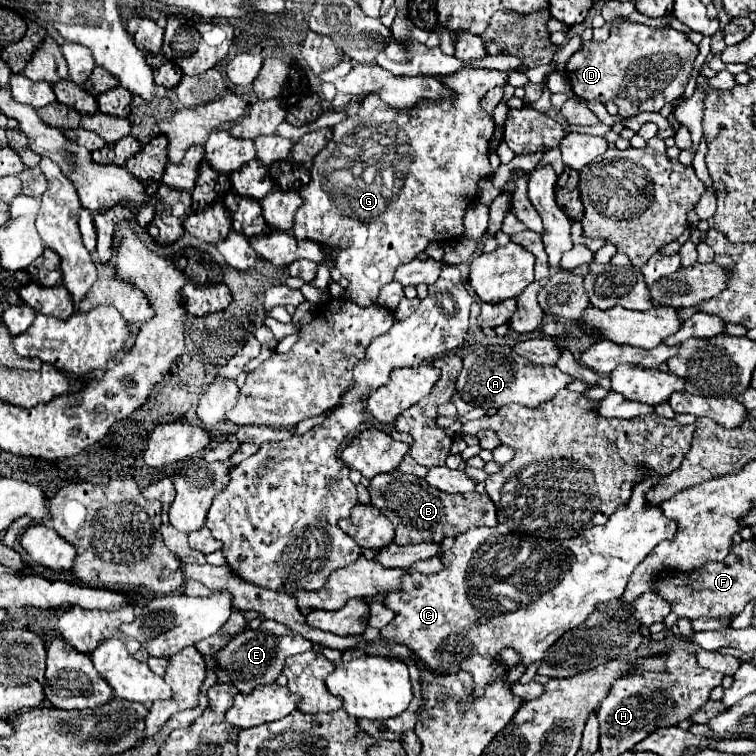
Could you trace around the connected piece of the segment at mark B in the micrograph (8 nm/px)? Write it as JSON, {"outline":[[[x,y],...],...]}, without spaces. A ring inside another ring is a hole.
{"outline":[[[400,470],[378,474],[368,486],[372,506],[376,506],[396,530],[394,542],[398,546],[422,544],[422,542],[442,542],[448,536],[460,536],[462,532],[478,526],[496,526],[496,508],[486,494],[466,492],[466,494],[446,494],[430,488],[424,478],[414,474],[404,474]]]}

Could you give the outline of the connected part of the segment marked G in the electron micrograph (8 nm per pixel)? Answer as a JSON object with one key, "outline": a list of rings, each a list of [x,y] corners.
{"outline":[[[462,68],[458,72],[454,72],[452,76],[440,76],[438,80],[450,90],[448,96],[440,98],[440,100],[422,100],[420,104],[416,104],[414,108],[390,108],[384,100],[380,100],[378,94],[368,94],[364,100],[362,100],[362,106],[360,106],[360,112],[354,116],[354,118],[346,118],[342,122],[338,122],[332,132],[332,140],[328,142],[328,146],[316,154],[314,158],[314,164],[310,168],[310,184],[306,184],[306,188],[300,190],[300,194],[304,196],[304,204],[302,208],[298,208],[296,216],[294,216],[294,228],[292,228],[292,234],[298,236],[298,238],[310,238],[310,240],[318,240],[320,244],[326,246],[326,250],[332,252],[334,260],[336,260],[336,268],[342,272],[342,276],[350,282],[350,286],[346,288],[346,296],[366,308],[366,306],[372,306],[378,302],[378,296],[380,296],[380,290],[394,280],[394,272],[400,264],[406,264],[410,260],[416,258],[418,252],[422,252],[430,242],[446,242],[450,238],[456,238],[464,232],[464,224],[462,224],[462,218],[464,218],[464,212],[468,210],[470,204],[474,204],[476,200],[476,184],[482,176],[490,176],[492,174],[492,168],[490,168],[490,162],[488,162],[488,142],[494,134],[494,120],[492,116],[486,111],[482,110],[479,101],[488,90],[496,88],[496,86],[506,86],[508,82],[508,76],[510,76],[510,70],[506,72],[500,72],[500,70],[486,70],[486,68]]]}

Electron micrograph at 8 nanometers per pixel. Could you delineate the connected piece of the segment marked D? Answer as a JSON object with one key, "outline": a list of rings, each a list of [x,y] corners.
{"outline":[[[616,16],[608,24],[610,38],[606,42],[584,42],[566,64],[566,76],[578,98],[614,102],[622,118],[632,118],[644,110],[660,112],[684,94],[684,86],[692,78],[694,60],[700,52],[684,32],[630,22],[624,16]]]}

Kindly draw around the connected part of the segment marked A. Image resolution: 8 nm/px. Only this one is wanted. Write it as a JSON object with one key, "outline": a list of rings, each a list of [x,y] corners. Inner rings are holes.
{"outline":[[[480,344],[464,354],[464,368],[456,378],[456,388],[464,402],[470,406],[488,408],[502,408],[506,404],[522,404],[526,408],[538,408],[540,404],[552,400],[558,390],[566,388],[574,382],[572,376],[566,376],[556,366],[548,368],[532,368],[528,360],[522,360],[514,350],[500,344]]]}

